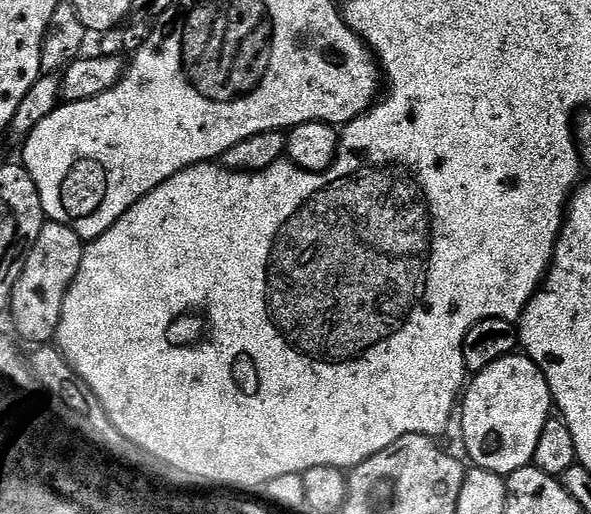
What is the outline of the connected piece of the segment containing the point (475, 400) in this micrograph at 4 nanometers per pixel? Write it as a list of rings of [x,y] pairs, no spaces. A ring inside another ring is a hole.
[[[514,352],[503,356],[503,360],[495,360],[495,364],[487,364],[483,372],[468,379],[459,402],[461,438],[465,441],[466,452],[469,453],[468,461],[476,469],[495,472],[502,476],[519,472],[519,468],[532,463],[535,448],[539,444],[539,432],[543,432],[543,424],[547,424],[553,409],[553,397],[547,380],[540,368],[526,354]]]

